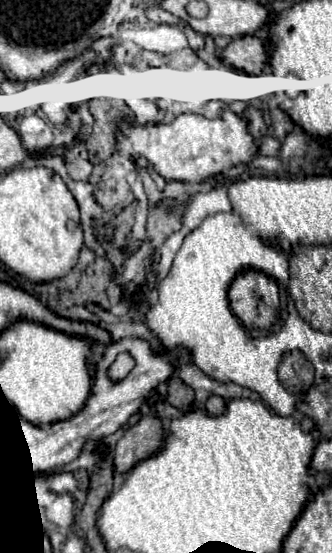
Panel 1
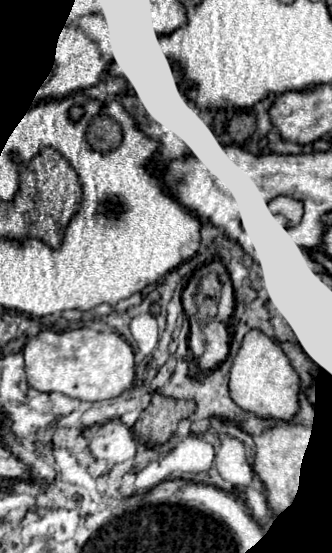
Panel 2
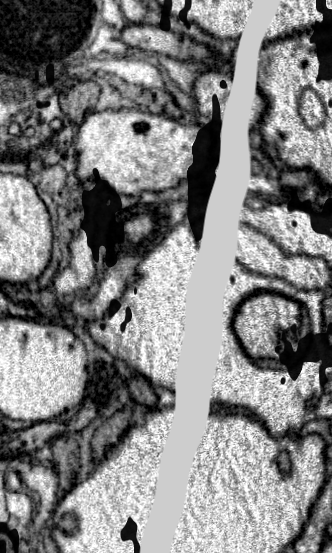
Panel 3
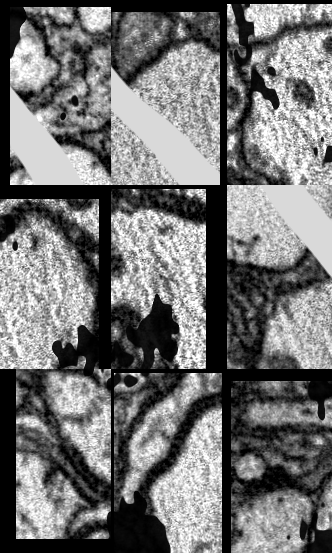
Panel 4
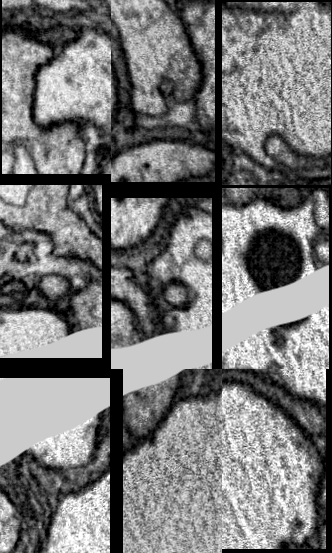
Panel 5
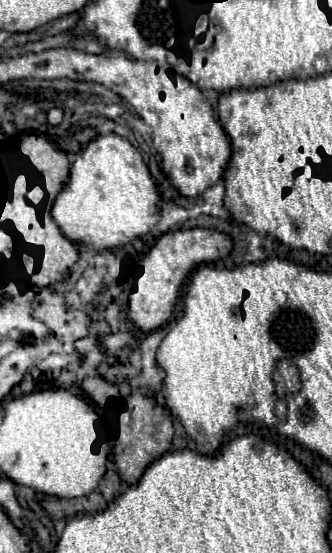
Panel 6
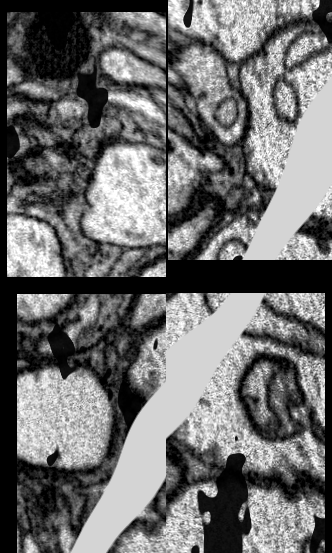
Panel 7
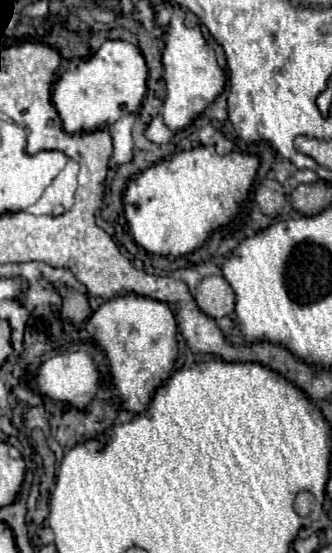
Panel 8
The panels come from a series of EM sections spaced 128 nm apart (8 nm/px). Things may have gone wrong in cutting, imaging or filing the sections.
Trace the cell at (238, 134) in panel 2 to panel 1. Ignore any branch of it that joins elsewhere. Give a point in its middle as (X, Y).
(180, 395)

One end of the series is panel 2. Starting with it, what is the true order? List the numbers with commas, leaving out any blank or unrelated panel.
2, 1, 3, 7, 4, 6, 5, 8

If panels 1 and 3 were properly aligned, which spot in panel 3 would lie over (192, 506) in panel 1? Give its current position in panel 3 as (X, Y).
(187, 531)

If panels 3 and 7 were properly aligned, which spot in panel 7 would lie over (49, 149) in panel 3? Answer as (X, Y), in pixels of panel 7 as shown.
(75, 192)

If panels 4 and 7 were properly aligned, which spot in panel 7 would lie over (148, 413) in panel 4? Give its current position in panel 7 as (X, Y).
(152, 267)

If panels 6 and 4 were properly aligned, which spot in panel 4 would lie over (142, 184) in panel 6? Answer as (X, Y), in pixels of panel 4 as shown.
(49, 489)

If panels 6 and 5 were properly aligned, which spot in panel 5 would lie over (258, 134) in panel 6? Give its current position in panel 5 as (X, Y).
(241, 61)

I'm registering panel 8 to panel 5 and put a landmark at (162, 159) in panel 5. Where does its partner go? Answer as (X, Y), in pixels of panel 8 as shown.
(198, 175)

